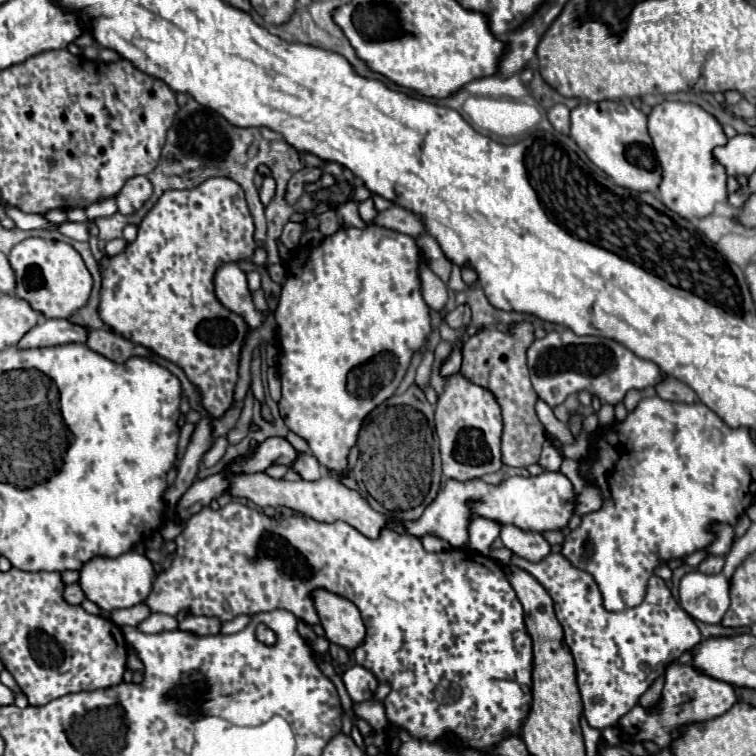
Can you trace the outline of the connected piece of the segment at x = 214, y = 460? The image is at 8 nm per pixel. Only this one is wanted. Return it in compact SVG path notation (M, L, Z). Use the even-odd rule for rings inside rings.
M225 437L215 439L209 449L204 455L204 465L211 467L217 464L224 456L229 443Z

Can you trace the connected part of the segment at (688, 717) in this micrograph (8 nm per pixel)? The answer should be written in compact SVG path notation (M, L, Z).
M671 663L665 671L665 687L661 703L653 711L645 711L641 705L635 705L627 715L621 717L619 729L625 741L655 741L659 747L669 747L669 743L677 737L677 729L695 723L695 721L707 721L713 717L723 715L735 705L735 689L725 683L711 679L699 671L695 671L691 665L679 665Z

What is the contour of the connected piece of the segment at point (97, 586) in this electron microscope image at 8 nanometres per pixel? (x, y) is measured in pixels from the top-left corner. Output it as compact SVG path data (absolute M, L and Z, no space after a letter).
M127 551L117 559L91 559L89 563L85 563L85 567L81 567L79 583L87 599L97 603L103 611L113 611L143 603L151 593L153 579L155 579L155 569L149 557L137 551Z

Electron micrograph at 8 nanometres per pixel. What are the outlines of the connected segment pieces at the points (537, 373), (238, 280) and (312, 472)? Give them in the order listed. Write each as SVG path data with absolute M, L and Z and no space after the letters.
M569 329L547 333L543 339L535 339L527 351L531 381L537 395L551 407L565 401L567 395L577 391L591 391L603 403L623 401L629 389L645 389L659 383L661 373L653 361L633 355L627 347L613 339L575 335Z
M225 263L215 273L215 295L227 309L245 319L248 333L255 331L263 323L265 313L259 313L255 309L251 293L247 289L247 277L237 263Z
M297 453L297 459L293 461L291 469L299 473L305 481L317 481L321 477L321 465L309 453Z

